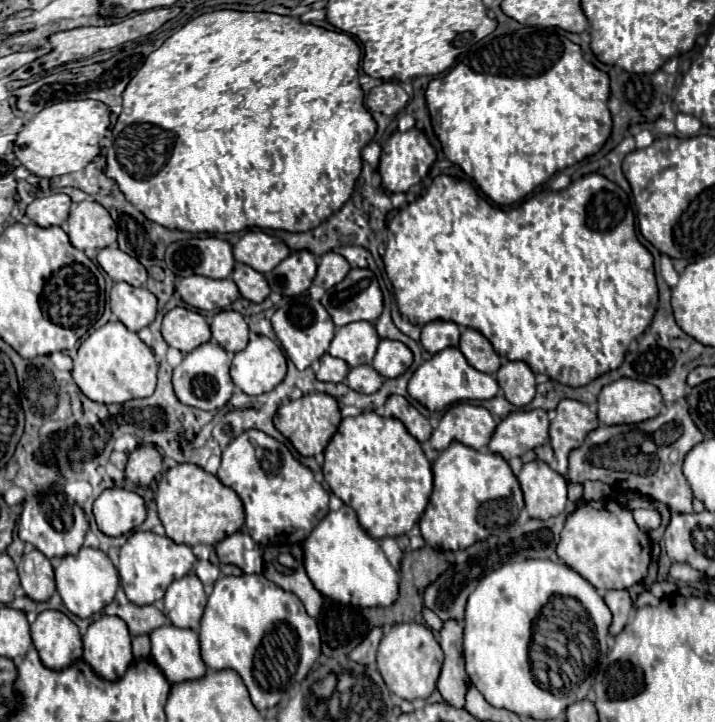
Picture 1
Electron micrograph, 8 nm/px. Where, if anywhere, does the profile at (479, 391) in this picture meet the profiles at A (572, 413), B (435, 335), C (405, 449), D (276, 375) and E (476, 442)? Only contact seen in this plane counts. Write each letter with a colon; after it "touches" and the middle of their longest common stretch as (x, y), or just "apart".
A: apart
B: touches (444, 348)
C: apart
D: apart
E: touches (455, 403)

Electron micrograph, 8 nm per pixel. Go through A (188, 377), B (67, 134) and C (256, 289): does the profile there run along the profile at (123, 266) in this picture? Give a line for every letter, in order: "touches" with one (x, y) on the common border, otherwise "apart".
A: apart
B: apart
C: apart

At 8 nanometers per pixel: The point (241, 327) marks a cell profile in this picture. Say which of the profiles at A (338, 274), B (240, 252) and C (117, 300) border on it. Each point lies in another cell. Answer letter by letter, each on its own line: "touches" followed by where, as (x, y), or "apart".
A: apart
B: apart
C: apart

